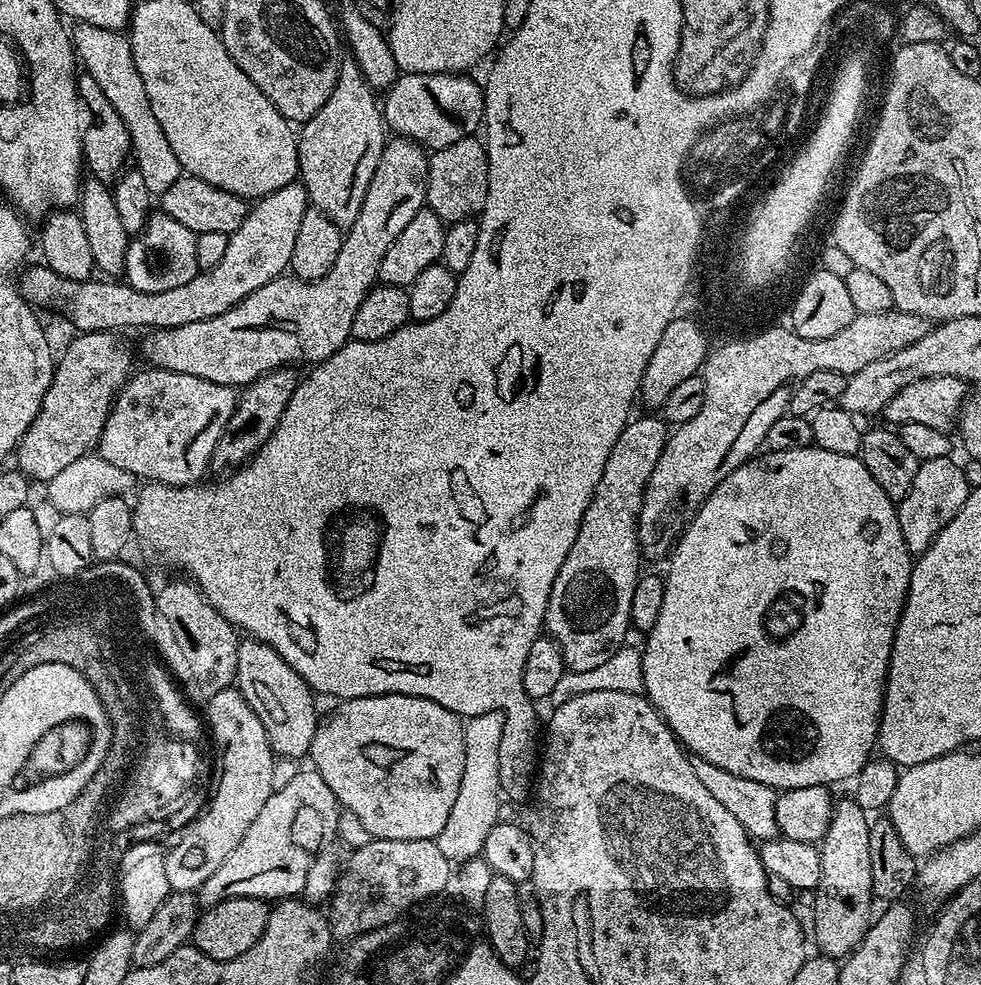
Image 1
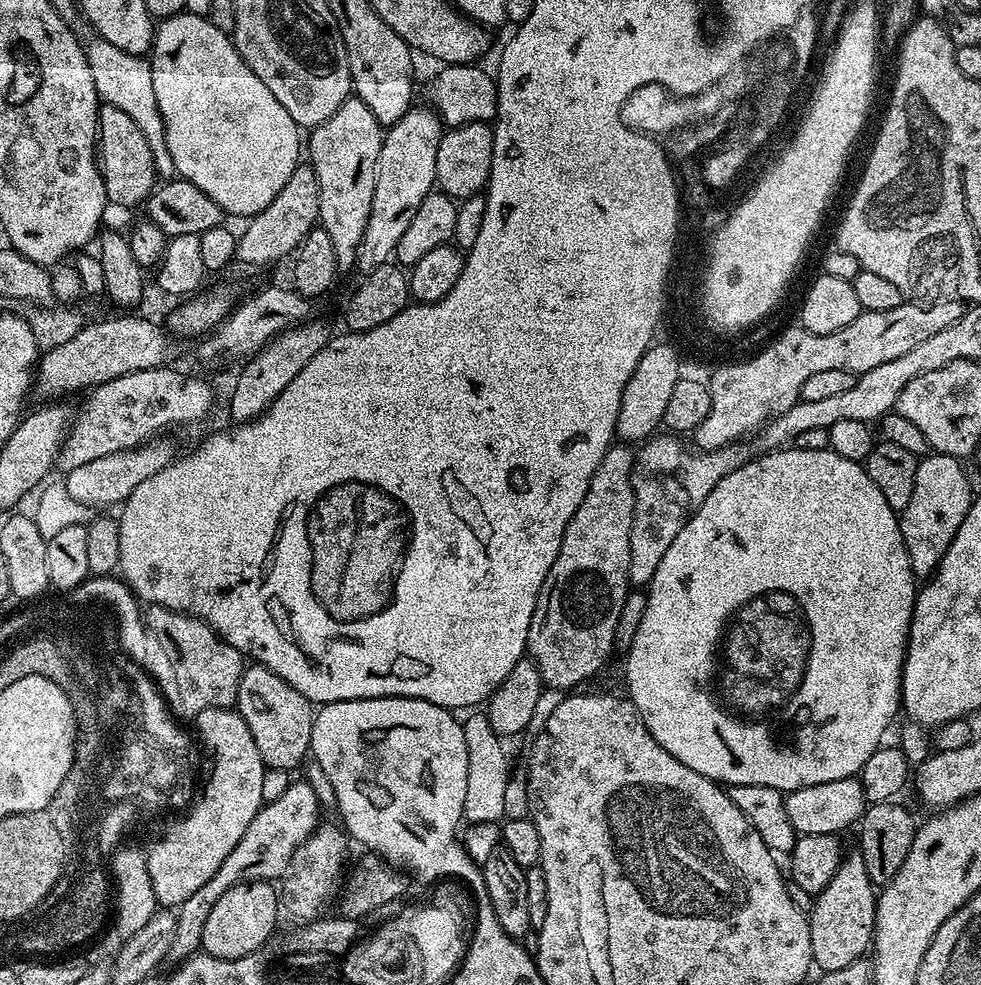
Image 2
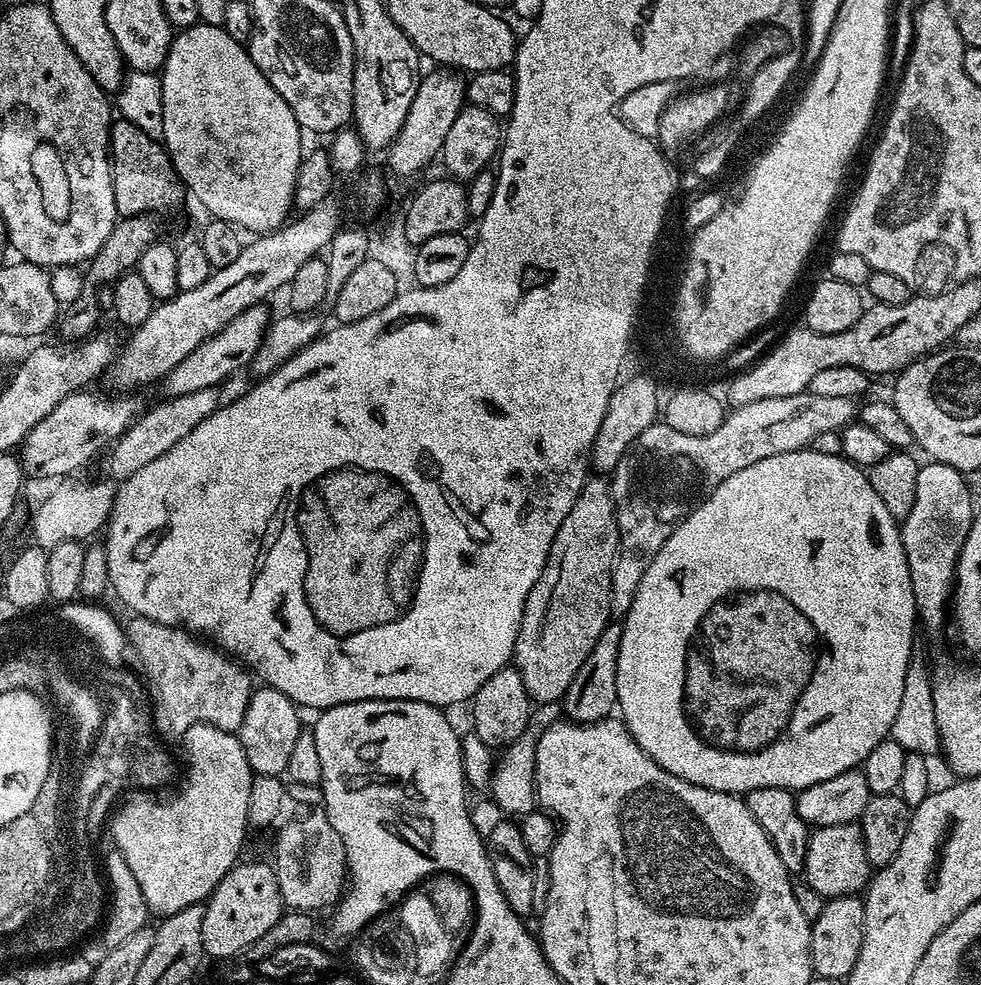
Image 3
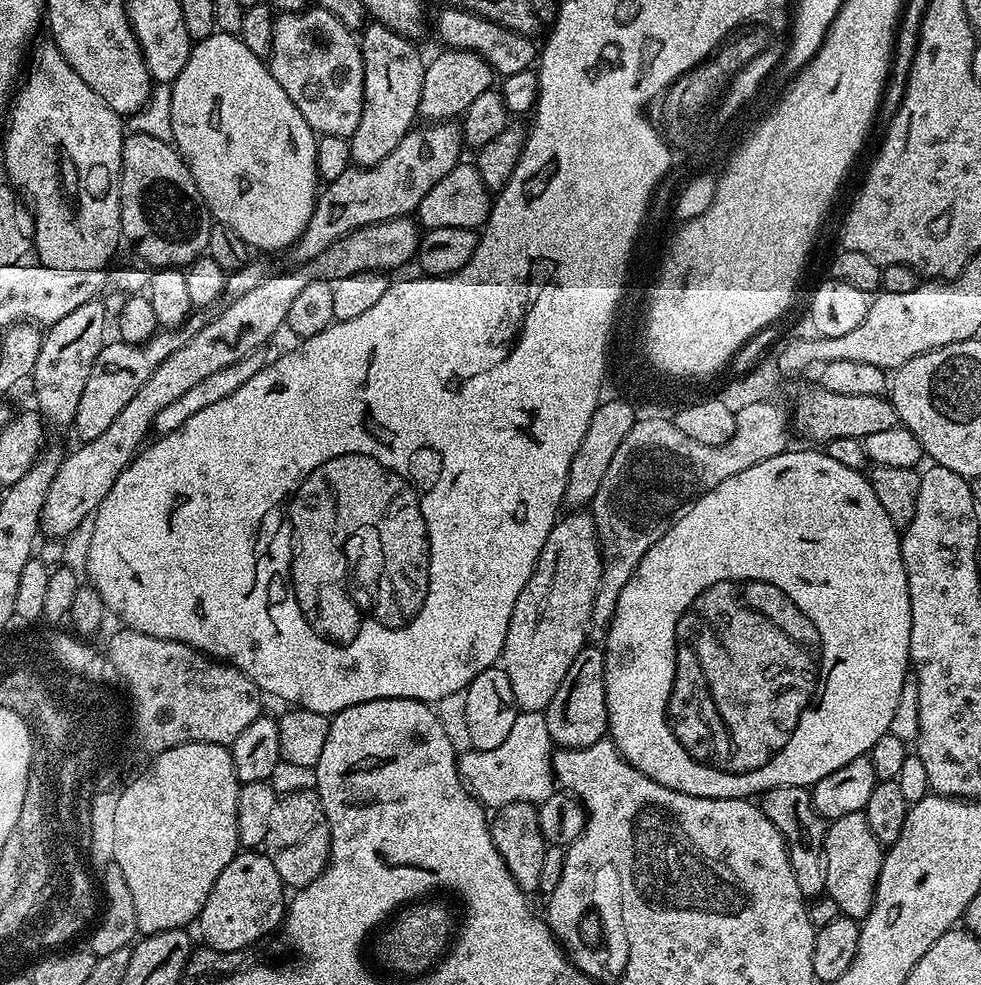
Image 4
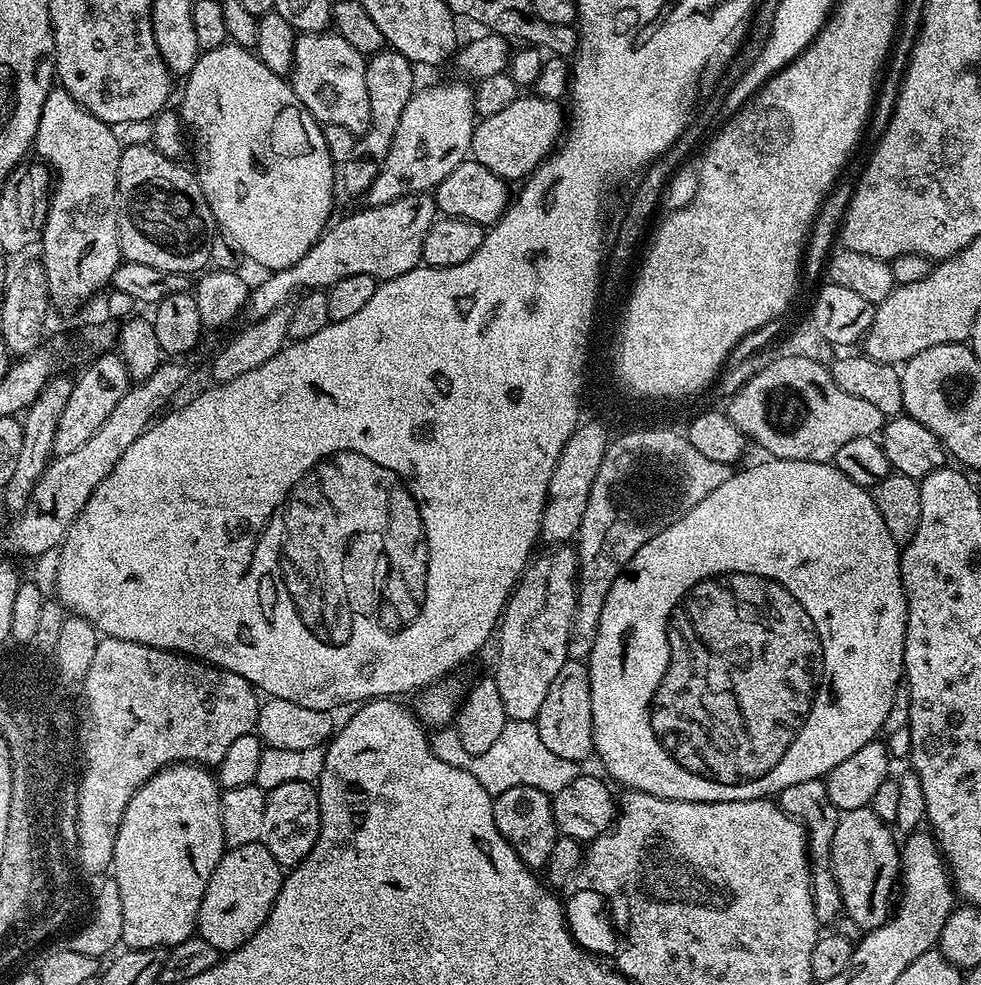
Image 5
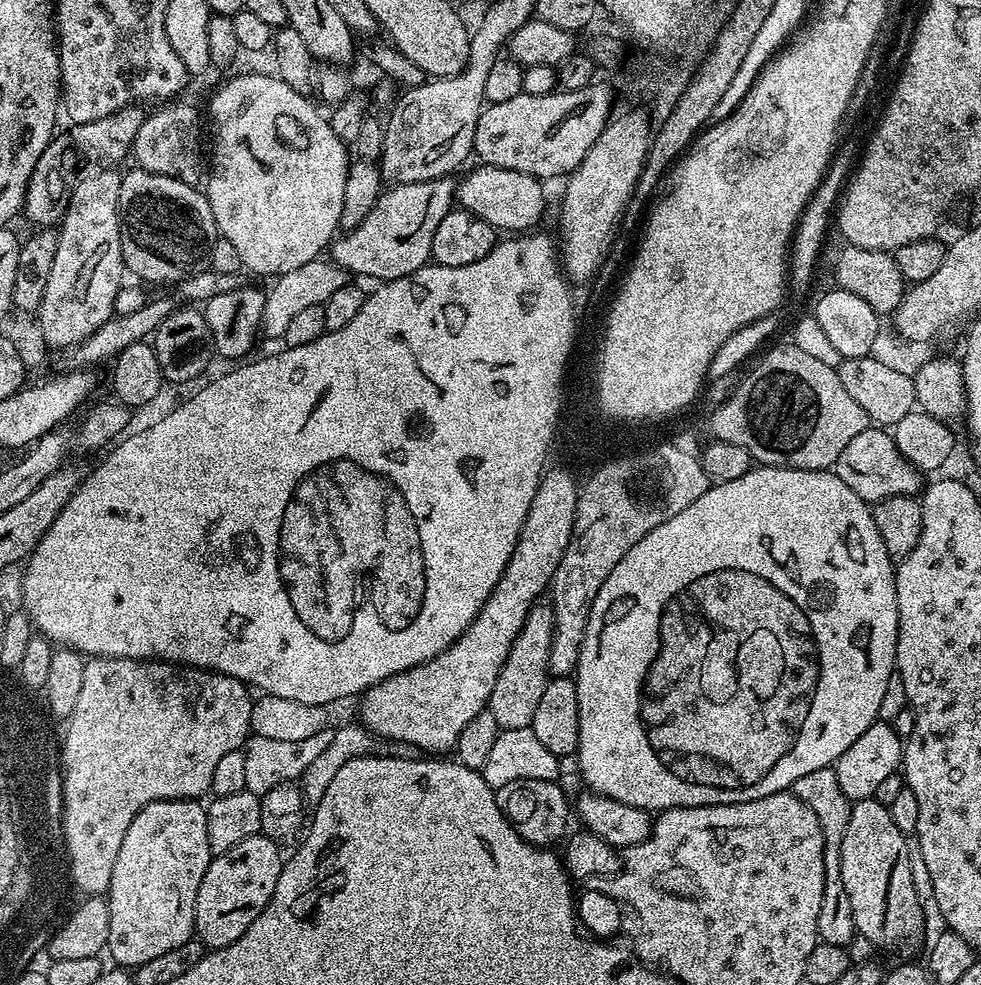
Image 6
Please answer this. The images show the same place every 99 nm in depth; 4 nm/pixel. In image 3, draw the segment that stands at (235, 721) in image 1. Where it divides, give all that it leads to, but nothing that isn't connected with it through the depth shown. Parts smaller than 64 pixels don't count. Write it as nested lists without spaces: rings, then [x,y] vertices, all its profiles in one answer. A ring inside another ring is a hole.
[[[195,724],[182,737],[188,773],[184,785],[169,800],[155,800],[148,790],[132,794],[110,820],[112,840],[134,870],[149,913],[163,918],[186,906],[204,904],[222,878],[241,859],[244,831],[249,831],[248,807],[253,770],[235,732]]]

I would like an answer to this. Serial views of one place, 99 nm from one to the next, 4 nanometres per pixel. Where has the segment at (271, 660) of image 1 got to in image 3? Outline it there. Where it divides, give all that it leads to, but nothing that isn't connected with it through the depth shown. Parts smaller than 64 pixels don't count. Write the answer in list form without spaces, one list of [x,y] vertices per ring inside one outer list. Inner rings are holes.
[[[260,686],[253,691],[246,706],[246,718],[242,718],[239,738],[242,750],[246,750],[246,762],[250,762],[253,773],[257,776],[283,777],[287,763],[294,751],[294,744],[302,731],[300,725],[301,709],[286,694],[267,686]]]

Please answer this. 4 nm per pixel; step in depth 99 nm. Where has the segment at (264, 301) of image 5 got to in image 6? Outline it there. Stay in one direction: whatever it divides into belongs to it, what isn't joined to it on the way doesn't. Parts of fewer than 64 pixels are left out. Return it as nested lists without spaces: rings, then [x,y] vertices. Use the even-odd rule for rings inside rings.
[[[451,175],[439,176],[437,180],[398,184],[381,191],[374,210],[366,214],[364,221],[344,237],[333,239],[330,245],[332,263],[352,274],[373,276],[376,282],[413,276],[432,260],[434,230],[438,230],[438,222],[453,211],[458,184],[452,179]]]

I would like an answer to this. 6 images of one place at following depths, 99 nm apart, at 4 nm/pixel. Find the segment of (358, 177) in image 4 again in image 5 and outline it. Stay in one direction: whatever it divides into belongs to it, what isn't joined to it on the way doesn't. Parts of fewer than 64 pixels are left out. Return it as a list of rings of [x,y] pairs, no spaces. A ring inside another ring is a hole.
[[[460,83],[464,84],[436,84],[433,88],[422,89],[423,87],[421,87],[419,90],[413,91],[410,102],[406,102],[406,110],[402,110],[402,118],[398,118],[398,130],[394,130],[394,142],[390,142],[390,150],[386,154],[386,162],[382,162],[382,170],[378,174],[378,178],[374,178],[374,186],[370,186],[370,190],[366,193],[366,200],[368,200],[367,203],[369,205],[389,204],[403,196],[412,196],[415,192],[428,192],[435,189],[436,185],[442,182],[442,178],[446,178],[446,174],[450,174],[450,170],[454,170],[454,166],[461,164],[469,155],[472,146],[472,132],[476,129],[478,123],[476,94],[471,83]]]

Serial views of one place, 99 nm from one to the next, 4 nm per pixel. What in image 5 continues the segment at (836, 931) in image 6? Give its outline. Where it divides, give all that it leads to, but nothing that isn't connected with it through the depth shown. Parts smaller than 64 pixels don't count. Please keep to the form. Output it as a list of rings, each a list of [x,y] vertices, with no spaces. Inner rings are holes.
[[[823,779],[794,782],[794,786],[786,786],[786,790],[778,794],[778,803],[782,811],[801,824],[804,827],[804,833],[808,835],[808,869],[812,875],[812,897],[816,921],[822,926],[835,925],[844,911],[844,903],[832,869],[832,843],[834,830],[842,814],[830,802]]]

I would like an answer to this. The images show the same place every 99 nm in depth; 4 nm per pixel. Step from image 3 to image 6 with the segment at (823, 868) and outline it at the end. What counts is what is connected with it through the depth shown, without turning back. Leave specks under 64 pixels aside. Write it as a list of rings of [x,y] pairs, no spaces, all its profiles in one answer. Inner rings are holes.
[[[878,799],[858,800],[852,805],[850,822],[846,826],[846,838],[842,838],[842,886],[846,886],[846,898],[850,898],[850,910],[854,914],[857,933],[865,935],[877,949],[912,948],[924,932],[924,908],[916,893],[916,876],[912,873],[914,856],[908,853],[909,837],[894,826],[891,810]]]

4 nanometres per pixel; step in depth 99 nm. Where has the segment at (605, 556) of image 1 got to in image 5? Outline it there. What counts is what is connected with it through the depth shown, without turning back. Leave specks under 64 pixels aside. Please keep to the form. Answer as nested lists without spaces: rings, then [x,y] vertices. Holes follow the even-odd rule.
[[[552,546],[544,551],[548,552],[539,553],[524,569],[498,621],[500,645],[494,679],[509,720],[535,721],[558,670],[570,659],[568,642],[572,639],[578,583],[576,549]]]

